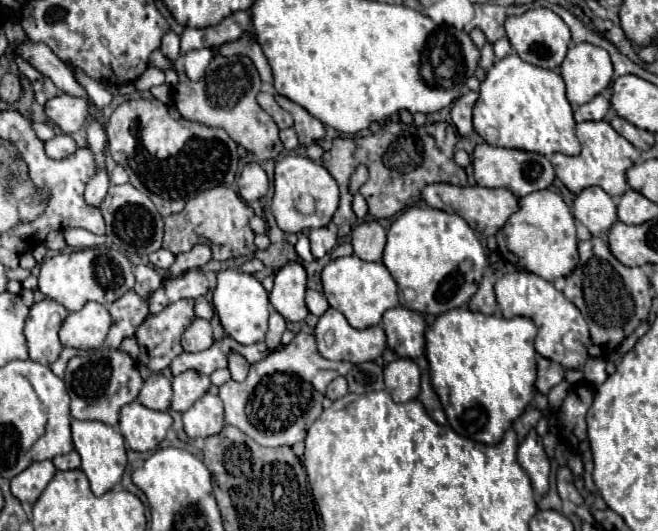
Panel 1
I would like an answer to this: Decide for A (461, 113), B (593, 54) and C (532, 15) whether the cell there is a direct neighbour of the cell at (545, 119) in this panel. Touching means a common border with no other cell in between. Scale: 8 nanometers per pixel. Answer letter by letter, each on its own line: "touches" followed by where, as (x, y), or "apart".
A: touches (472, 111)
B: touches (564, 88)
C: touches (533, 64)

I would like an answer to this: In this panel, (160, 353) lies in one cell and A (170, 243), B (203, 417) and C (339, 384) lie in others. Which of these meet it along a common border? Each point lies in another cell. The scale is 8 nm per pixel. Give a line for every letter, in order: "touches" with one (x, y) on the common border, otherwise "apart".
A: apart
B: apart
C: apart

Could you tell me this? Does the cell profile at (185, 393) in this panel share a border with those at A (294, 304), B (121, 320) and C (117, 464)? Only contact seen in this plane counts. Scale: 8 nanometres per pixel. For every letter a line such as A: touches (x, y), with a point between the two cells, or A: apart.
A: apart
B: apart
C: apart

